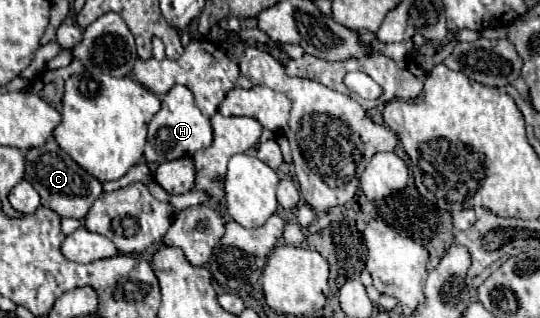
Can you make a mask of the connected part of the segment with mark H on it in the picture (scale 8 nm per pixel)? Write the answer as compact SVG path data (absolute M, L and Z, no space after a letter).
M176 85L162 99L162 109L152 117L148 125L148 141L144 157L148 163L160 165L164 161L174 161L180 157L192 157L192 153L212 145L212 125L206 115L196 107L194 95L188 87Z

